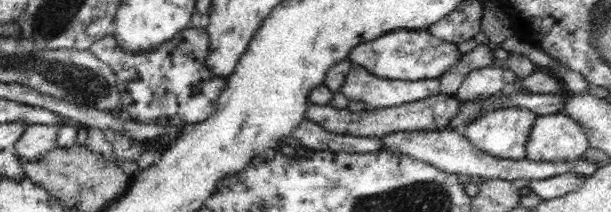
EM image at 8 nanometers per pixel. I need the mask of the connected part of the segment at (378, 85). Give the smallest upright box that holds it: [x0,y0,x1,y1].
[339,64,440,110]

